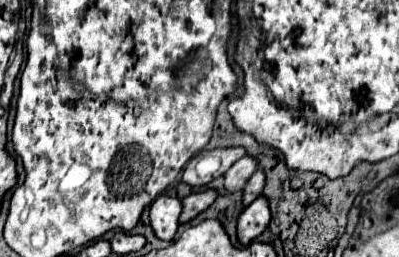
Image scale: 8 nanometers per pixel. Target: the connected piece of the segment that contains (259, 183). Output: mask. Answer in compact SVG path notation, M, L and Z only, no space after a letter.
M257 170L249 178L247 186L243 188L243 206L249 206L255 198L259 198L261 192L263 192L263 188L265 188L265 172L263 170Z

